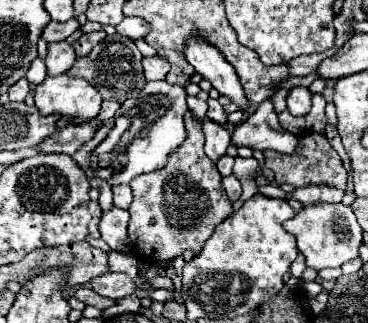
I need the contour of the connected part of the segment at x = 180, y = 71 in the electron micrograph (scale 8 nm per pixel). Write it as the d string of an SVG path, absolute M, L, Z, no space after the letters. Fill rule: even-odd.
M168 51L168 55L162 53L162 57L168 57L168 61L170 61L170 65L172 65L172 69L170 69L170 73L168 73L168 81L170 81L170 83L186 85L186 83L188 83L188 77L194 73L194 69L188 65L188 61L184 59L184 55L180 55L180 53L176 53L176 51Z

